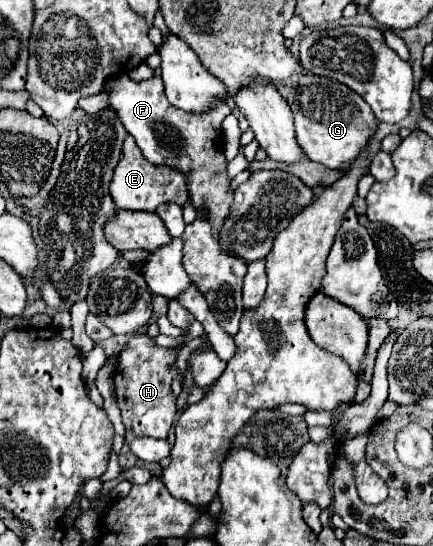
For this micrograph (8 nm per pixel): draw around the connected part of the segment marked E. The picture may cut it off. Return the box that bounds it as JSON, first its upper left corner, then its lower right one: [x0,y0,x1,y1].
[110,136,188,212]

